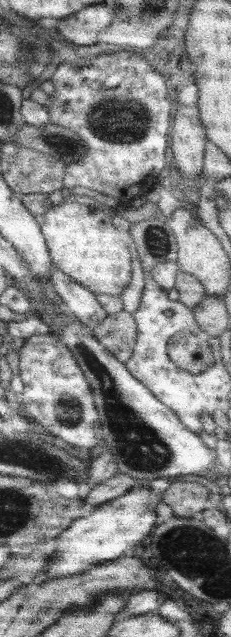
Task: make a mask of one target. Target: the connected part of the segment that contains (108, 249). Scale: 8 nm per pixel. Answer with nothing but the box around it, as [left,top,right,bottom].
[41,200,131,296]

